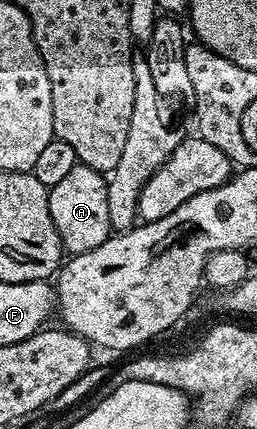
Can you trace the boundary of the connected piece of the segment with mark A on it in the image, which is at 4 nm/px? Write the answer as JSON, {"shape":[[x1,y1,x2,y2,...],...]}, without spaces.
{"shape":[[76,163,74,170,58,182,58,186,48,189,48,205,50,218,60,235,60,245,65,253,77,256,86,250,94,250,94,246,102,246,114,229,110,222,110,205,106,202,108,181,90,166]]}

